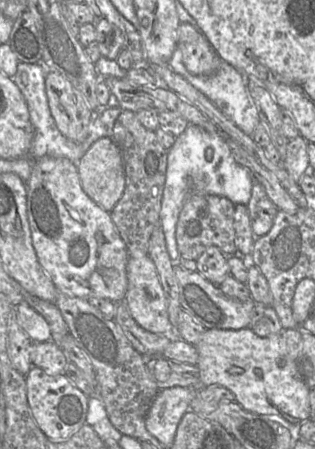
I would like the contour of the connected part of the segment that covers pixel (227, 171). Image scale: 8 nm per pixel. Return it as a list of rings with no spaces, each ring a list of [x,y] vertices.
[[[189,125],[176,137],[167,157],[160,225],[171,259],[178,261],[181,257],[176,242],[176,225],[184,202],[192,193],[218,195],[228,198],[234,204],[246,206],[251,198],[253,184],[251,173],[235,161],[226,136],[212,134],[199,126]]]

